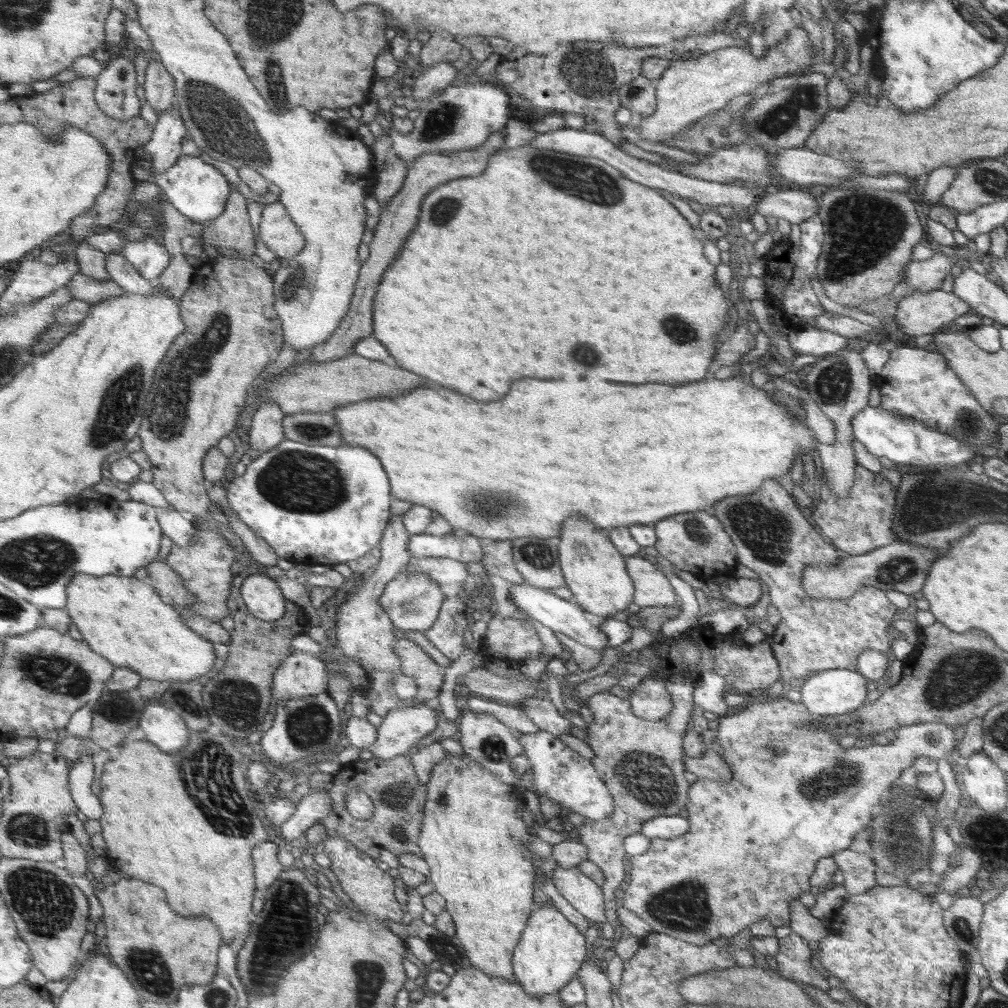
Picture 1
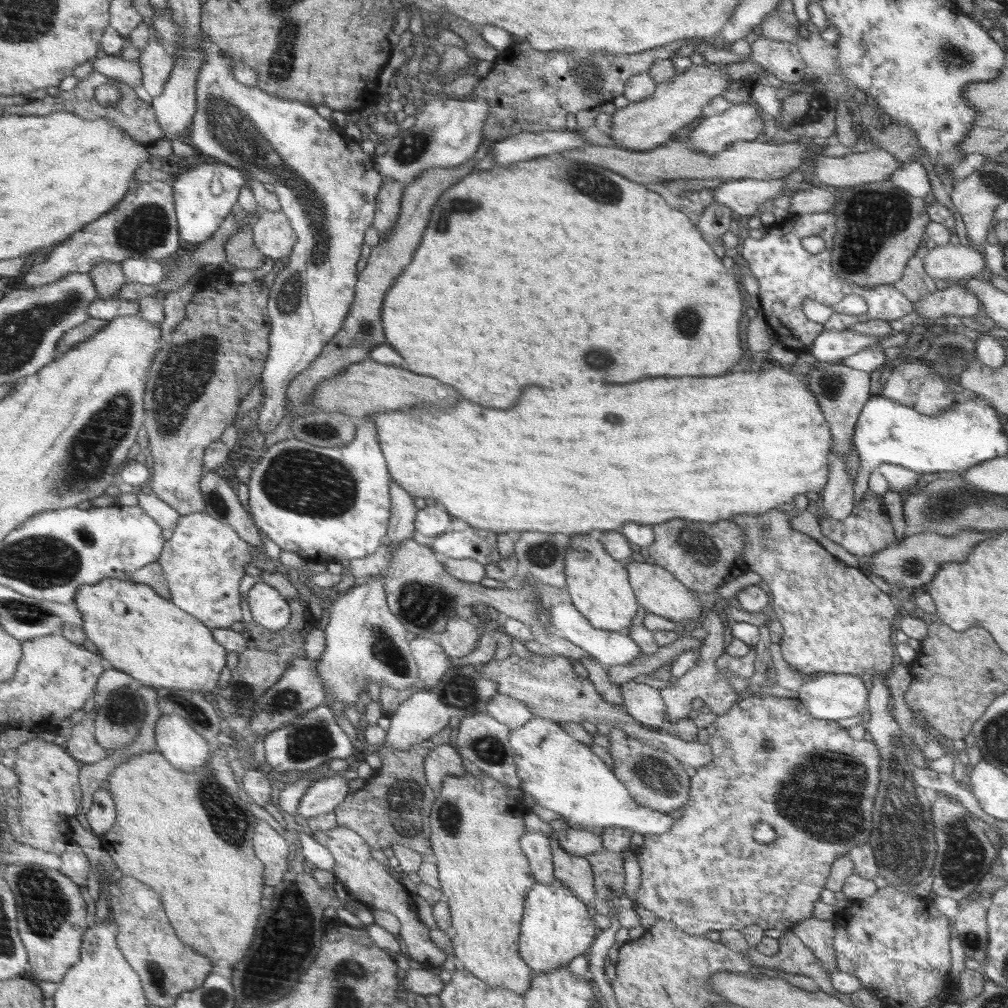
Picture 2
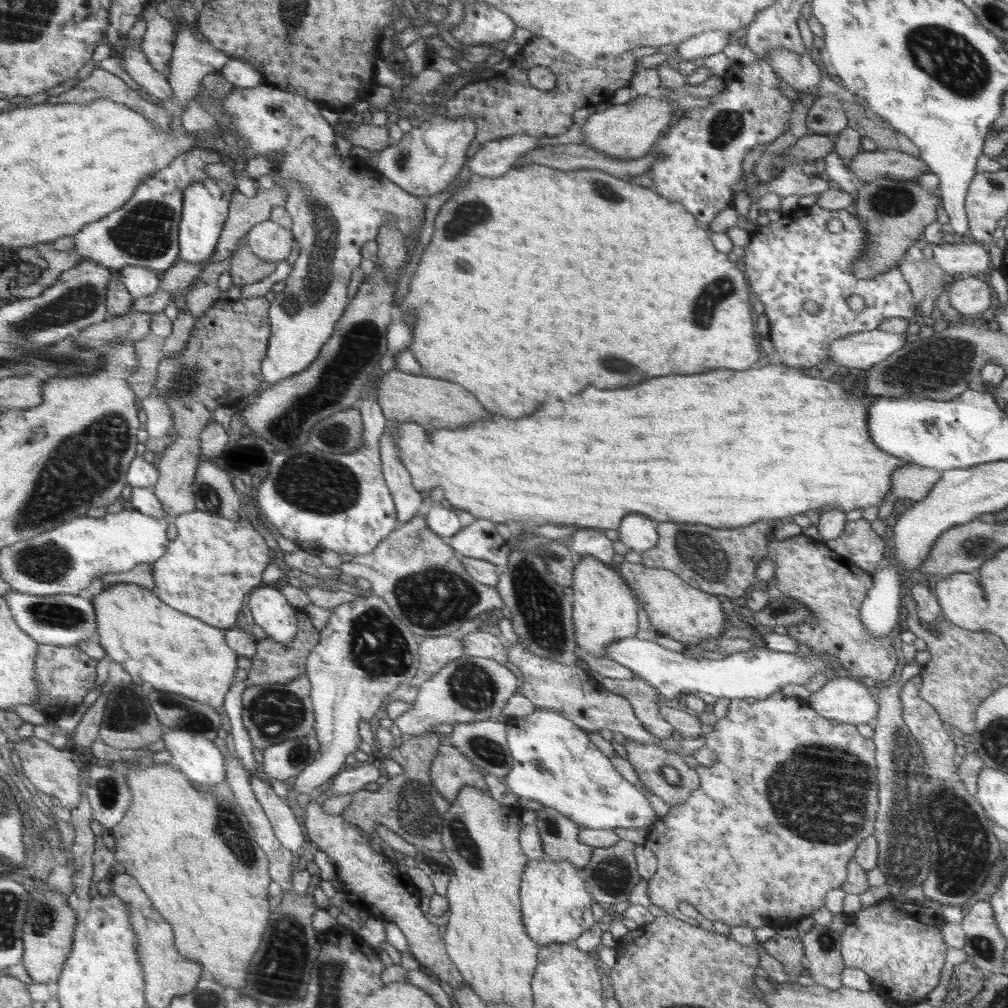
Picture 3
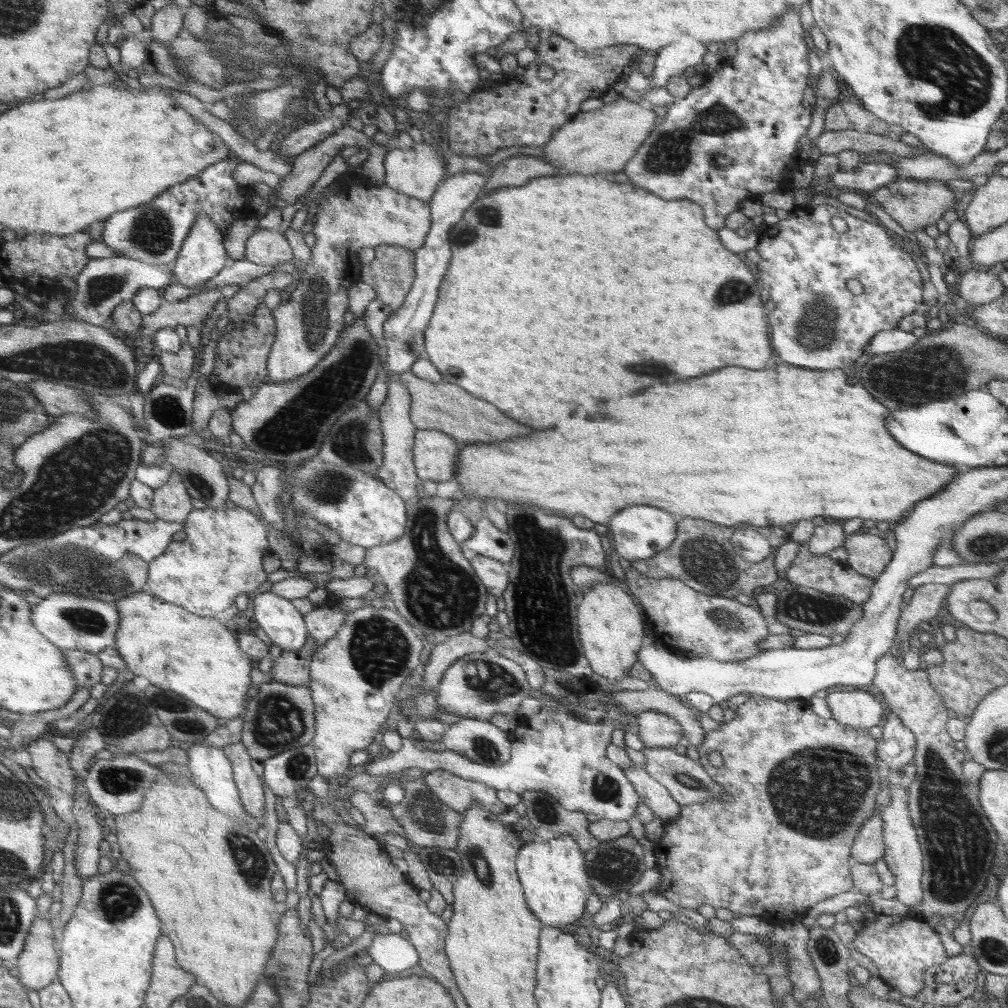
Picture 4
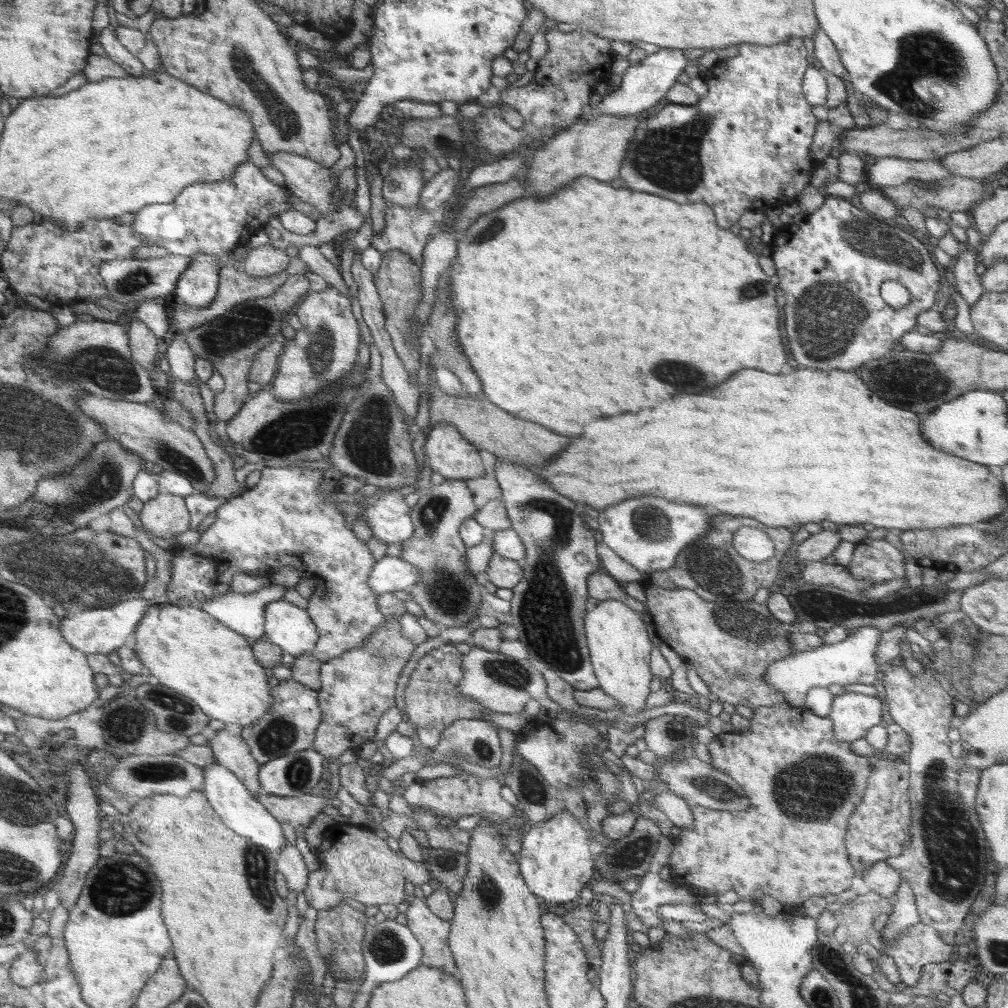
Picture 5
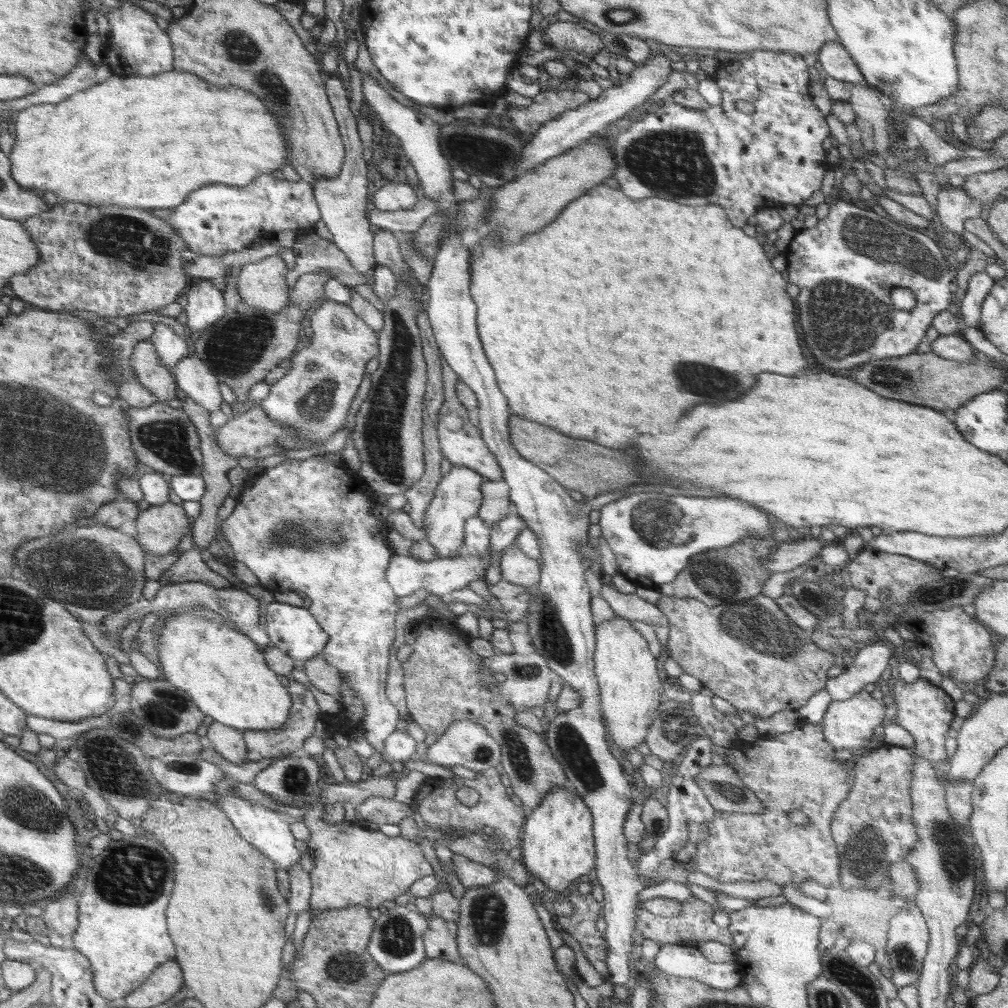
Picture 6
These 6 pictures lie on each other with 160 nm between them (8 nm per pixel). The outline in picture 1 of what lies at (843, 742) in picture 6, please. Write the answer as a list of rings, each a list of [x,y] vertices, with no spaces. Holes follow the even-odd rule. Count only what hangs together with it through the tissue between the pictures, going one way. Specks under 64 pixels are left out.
[[[854,669],[820,671],[798,684],[801,703],[818,715],[844,715],[865,704],[866,681]]]

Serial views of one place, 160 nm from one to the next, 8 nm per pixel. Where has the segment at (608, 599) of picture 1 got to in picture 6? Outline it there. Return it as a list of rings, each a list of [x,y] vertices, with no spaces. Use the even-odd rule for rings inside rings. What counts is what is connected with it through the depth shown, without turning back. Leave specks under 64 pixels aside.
[[[620,616],[602,622],[597,628],[597,652],[593,659],[597,661],[597,680],[601,681],[601,699],[603,718],[606,719],[606,728],[610,730],[612,740],[625,756],[626,751],[636,749],[644,740],[649,730],[648,726],[655,719],[654,712],[660,706],[660,674],[656,658],[648,652],[648,643],[642,638],[642,633],[630,624],[630,621]]]

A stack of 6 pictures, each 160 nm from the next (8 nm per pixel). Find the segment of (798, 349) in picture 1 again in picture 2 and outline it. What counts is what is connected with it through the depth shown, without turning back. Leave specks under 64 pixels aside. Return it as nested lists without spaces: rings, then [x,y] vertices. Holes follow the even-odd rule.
[[[849,329],[843,331],[824,331],[818,336],[808,351],[820,364],[842,364],[844,358],[854,356],[856,352],[880,346],[879,336],[860,334]]]

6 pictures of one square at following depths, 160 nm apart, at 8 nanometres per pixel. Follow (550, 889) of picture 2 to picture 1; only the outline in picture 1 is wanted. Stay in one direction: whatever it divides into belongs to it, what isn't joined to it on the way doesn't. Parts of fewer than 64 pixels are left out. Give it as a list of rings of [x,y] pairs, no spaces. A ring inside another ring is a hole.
[[[543,904],[543,907],[540,910],[535,910],[529,918],[528,926],[513,952],[516,982],[522,986],[522,989],[529,996],[542,996],[559,992],[582,968],[582,962],[584,962],[584,958],[587,958],[586,938],[588,938],[588,935],[582,933],[577,925],[573,924],[554,904]]]

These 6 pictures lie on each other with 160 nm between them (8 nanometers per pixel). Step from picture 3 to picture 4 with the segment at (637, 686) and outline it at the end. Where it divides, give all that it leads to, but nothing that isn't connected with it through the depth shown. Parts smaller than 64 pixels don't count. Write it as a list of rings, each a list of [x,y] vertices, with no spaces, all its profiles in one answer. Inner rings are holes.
[[[646,711],[637,716],[639,738],[645,747],[673,748],[684,736],[683,728],[674,717],[662,712]]]

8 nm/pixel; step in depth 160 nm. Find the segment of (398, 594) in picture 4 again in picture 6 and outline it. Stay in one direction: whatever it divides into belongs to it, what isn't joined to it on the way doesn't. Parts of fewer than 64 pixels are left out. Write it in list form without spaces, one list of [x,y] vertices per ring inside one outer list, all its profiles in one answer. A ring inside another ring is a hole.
[[[453,466],[438,484],[438,488],[426,509],[421,529],[426,533],[426,542],[436,549],[438,558],[452,558],[463,550],[465,540],[465,522],[475,516],[481,508],[484,496],[481,492],[486,478],[467,466]]]

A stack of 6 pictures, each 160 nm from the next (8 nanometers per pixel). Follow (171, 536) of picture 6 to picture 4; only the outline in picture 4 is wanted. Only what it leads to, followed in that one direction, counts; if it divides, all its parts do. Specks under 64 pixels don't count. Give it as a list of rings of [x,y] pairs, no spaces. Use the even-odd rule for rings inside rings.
[[[171,472],[171,479],[164,487],[160,487],[153,493],[151,511],[170,523],[181,523],[192,513],[192,503],[186,490],[188,487],[182,484],[180,474]]]

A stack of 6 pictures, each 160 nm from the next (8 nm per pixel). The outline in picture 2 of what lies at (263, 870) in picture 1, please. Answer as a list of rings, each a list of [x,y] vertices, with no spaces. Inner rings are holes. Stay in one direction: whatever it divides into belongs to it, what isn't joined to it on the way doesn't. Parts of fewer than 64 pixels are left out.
[[[258,820],[254,849],[257,857],[265,864],[266,885],[276,887],[284,878],[284,873],[290,870],[290,859],[295,855],[293,848],[289,847],[286,836],[280,836],[266,821]]]

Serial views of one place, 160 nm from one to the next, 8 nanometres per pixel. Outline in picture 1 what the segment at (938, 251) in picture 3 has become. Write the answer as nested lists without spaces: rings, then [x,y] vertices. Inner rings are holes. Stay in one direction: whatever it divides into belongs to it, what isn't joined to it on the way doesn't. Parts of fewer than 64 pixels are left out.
[[[935,253],[932,258],[923,261],[911,260],[905,266],[902,280],[912,288],[912,292],[930,292],[938,290],[941,281],[952,270],[952,263],[967,262],[969,257],[952,259],[942,253]]]

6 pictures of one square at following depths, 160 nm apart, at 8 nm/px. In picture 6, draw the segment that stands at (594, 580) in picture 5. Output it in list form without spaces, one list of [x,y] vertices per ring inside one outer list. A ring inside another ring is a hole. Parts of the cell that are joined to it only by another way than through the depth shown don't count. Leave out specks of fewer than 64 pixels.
[[[607,579],[603,582],[599,596],[610,605],[616,616],[630,622],[638,621],[651,626],[655,630],[660,645],[665,648],[662,652],[669,649],[668,619],[655,604],[638,597],[636,593],[625,594],[618,591]]]

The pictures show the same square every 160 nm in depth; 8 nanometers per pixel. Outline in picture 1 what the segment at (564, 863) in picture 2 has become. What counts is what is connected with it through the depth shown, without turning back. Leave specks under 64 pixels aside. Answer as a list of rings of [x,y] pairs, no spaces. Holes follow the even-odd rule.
[[[555,863],[553,882],[568,904],[571,904],[584,918],[592,922],[596,932],[597,922],[604,922],[602,890],[597,882],[585,875],[578,866],[562,868]]]

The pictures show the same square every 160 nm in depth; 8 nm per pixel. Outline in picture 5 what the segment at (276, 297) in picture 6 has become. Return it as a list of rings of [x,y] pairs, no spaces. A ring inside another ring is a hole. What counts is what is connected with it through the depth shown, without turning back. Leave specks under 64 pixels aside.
[[[266,243],[252,249],[244,259],[246,274],[254,278],[270,276],[284,271],[289,266],[292,252],[276,248],[273,244]]]

